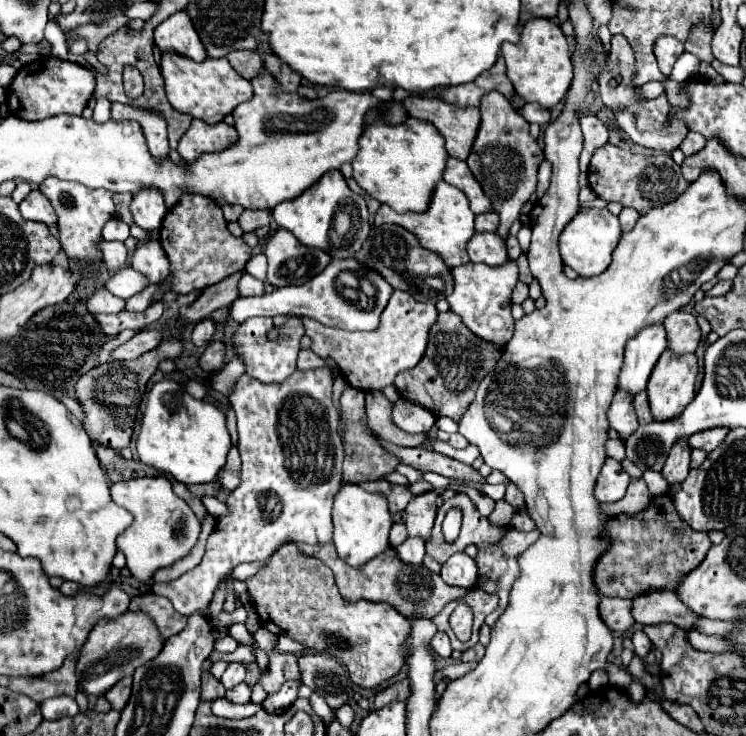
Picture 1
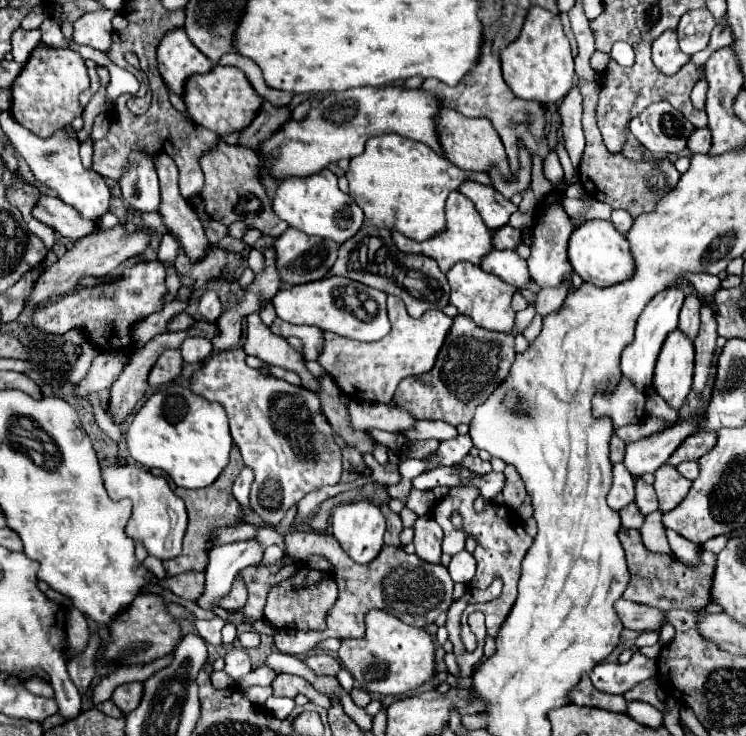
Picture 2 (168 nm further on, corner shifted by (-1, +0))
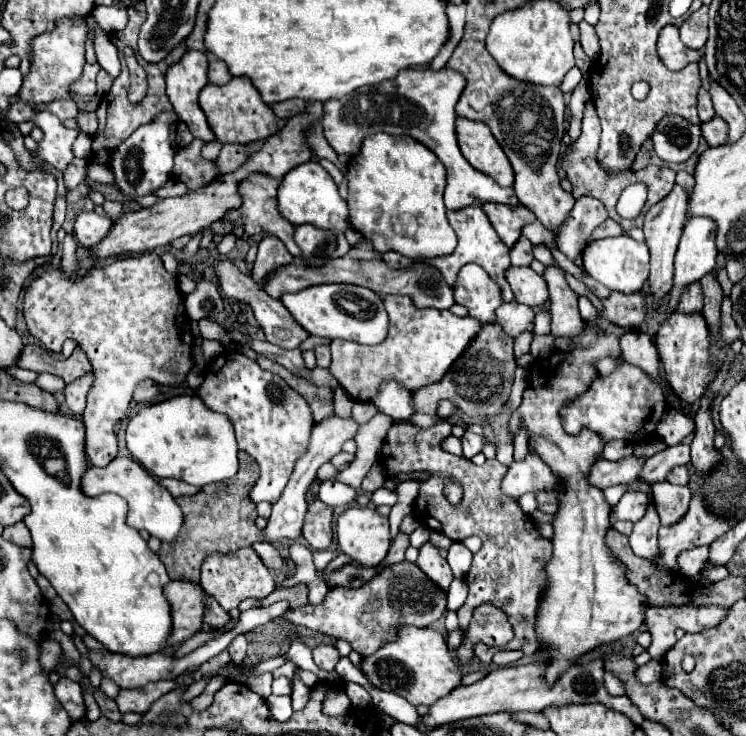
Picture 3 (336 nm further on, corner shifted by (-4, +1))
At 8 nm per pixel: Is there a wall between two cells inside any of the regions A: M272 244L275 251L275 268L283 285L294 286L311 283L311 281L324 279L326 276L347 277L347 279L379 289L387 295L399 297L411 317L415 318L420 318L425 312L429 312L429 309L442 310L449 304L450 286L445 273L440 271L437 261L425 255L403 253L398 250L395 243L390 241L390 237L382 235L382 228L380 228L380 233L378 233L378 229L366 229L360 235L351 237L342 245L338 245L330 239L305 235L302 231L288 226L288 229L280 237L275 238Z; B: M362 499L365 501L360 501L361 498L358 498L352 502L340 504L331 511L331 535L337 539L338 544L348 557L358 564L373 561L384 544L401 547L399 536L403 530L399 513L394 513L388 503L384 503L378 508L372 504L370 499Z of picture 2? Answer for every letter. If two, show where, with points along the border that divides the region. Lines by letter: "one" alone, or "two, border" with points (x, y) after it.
A: two, border (339, 245), (335, 261), (327, 272), (328, 275)
B: two, border (380, 508), (379, 510), (385, 519), (385, 530), (382, 538), (385, 543)

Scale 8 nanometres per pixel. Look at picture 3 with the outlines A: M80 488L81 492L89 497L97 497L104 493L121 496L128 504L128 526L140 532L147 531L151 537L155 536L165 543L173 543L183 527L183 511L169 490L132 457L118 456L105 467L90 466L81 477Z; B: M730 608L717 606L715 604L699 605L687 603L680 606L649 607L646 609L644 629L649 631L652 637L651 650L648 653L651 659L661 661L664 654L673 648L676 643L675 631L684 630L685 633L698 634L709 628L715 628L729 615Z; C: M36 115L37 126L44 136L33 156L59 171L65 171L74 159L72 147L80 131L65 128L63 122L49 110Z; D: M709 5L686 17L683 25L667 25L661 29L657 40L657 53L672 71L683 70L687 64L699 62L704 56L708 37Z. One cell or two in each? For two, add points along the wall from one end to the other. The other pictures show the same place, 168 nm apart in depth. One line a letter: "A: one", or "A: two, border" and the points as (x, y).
A: one
B: one
C: one
D: two, border (679, 27), (680, 39), (688, 47), (700, 48), (702, 50)

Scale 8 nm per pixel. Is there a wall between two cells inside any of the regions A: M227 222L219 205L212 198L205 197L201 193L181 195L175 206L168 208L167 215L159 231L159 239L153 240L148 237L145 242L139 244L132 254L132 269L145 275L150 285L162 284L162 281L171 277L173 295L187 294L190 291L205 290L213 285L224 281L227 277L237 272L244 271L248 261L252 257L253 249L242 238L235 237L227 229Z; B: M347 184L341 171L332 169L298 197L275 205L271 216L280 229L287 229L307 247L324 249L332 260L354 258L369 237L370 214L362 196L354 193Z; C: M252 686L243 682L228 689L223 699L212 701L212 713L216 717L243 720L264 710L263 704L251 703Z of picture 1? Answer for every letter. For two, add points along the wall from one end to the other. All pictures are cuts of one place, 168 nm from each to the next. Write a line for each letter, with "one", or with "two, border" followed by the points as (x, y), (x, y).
A: two, border (157, 240), (160, 242), (169, 261), (171, 276)
B: one
C: two, border (223, 698), (234, 703), (249, 702)

